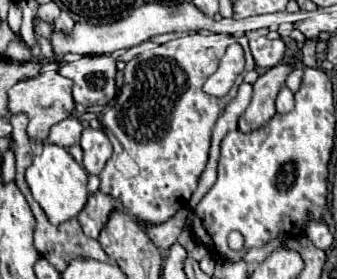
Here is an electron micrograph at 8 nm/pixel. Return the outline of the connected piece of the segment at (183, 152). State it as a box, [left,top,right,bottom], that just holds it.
[100,34,256,226]

